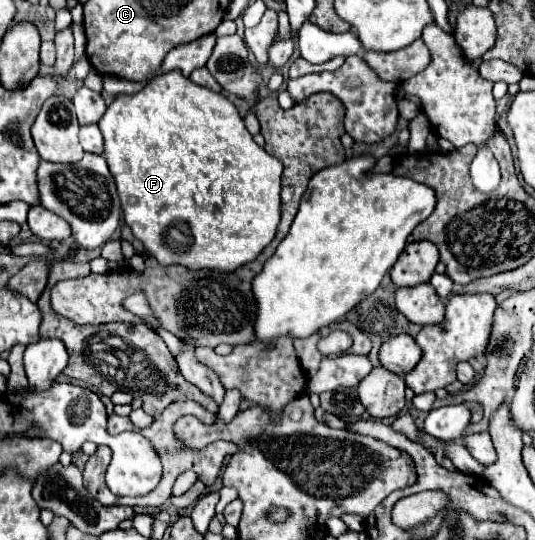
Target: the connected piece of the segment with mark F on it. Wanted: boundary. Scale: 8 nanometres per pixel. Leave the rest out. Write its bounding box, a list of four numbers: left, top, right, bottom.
[98,70,282,272]

